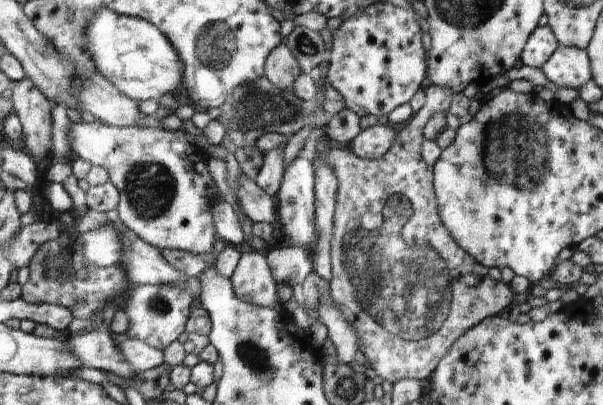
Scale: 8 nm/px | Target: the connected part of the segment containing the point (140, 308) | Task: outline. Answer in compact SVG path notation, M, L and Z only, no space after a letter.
M138 283L129 284L129 293L125 294L125 305L122 306L122 310L128 316L128 330L125 334L129 339L138 339L140 342L149 344L154 348L161 351L172 344L174 340L180 340L178 336L184 332L184 324L188 322L188 314L190 314L190 308L192 308L192 291L186 285L177 285L174 283L165 285L142 285Z

